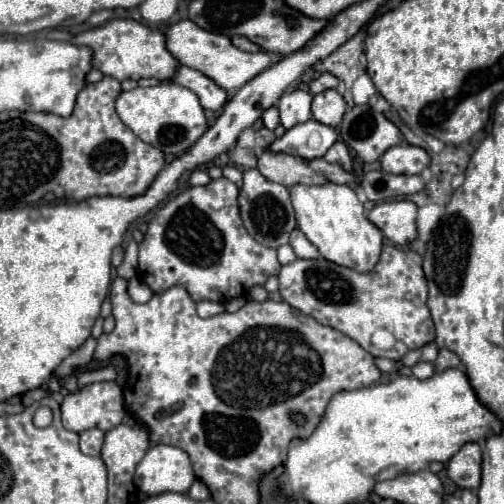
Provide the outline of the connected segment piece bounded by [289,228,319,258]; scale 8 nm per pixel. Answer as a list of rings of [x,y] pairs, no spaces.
[[[295,228],[295,230],[291,232],[291,240],[289,240],[289,244],[293,246],[297,258],[319,258],[317,248],[305,238],[305,234],[303,234],[299,228]]]

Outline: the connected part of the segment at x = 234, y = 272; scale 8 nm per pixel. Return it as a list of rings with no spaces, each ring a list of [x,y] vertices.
[[[219,178],[207,186],[191,186],[161,206],[139,244],[139,278],[153,292],[183,286],[195,302],[227,302],[277,276],[281,270],[277,250],[255,242],[245,230],[237,196],[239,188]]]

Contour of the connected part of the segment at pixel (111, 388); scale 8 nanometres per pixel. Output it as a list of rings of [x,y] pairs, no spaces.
[[[93,382],[73,394],[67,394],[61,404],[63,426],[73,432],[99,428],[103,432],[115,428],[125,418],[123,392],[115,382]]]

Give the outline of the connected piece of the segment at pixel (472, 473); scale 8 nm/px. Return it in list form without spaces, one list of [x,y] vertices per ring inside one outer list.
[[[465,444],[447,464],[447,476],[461,488],[477,490],[481,482],[481,446]]]

